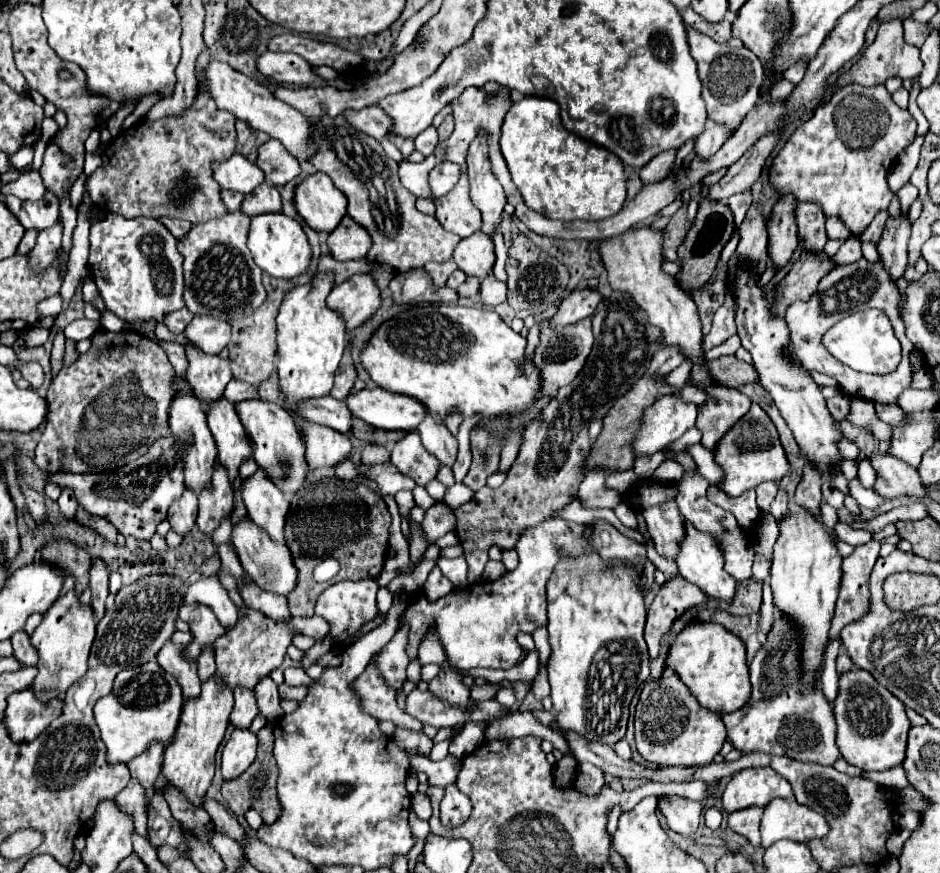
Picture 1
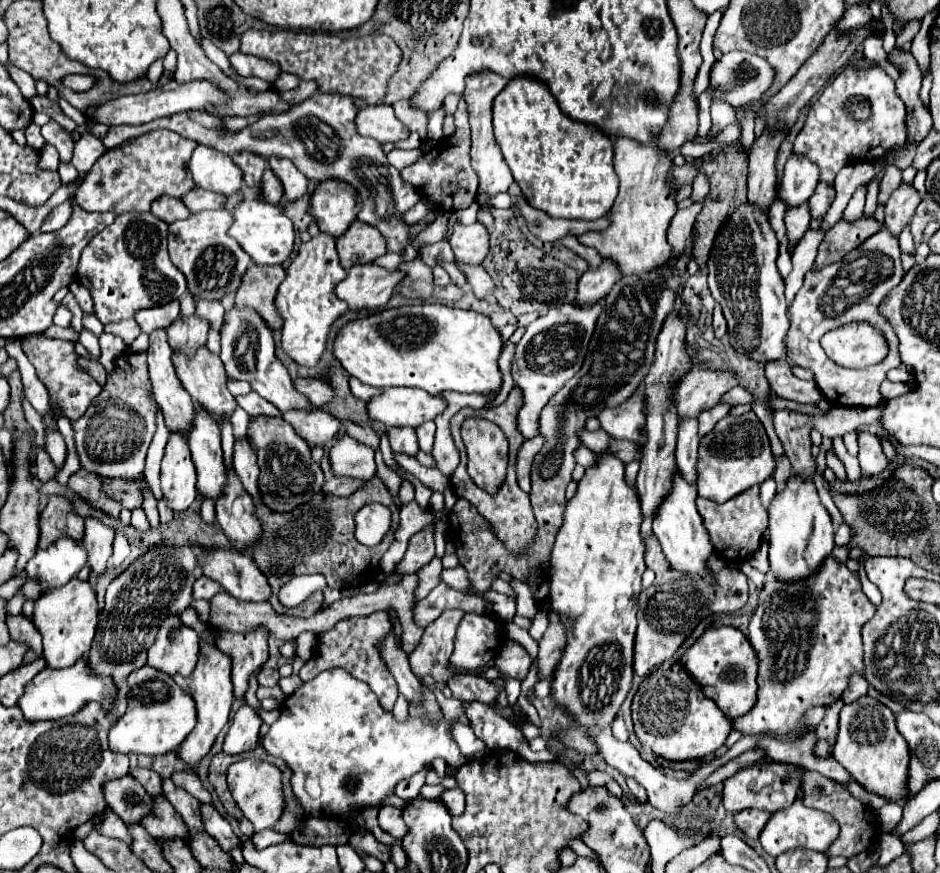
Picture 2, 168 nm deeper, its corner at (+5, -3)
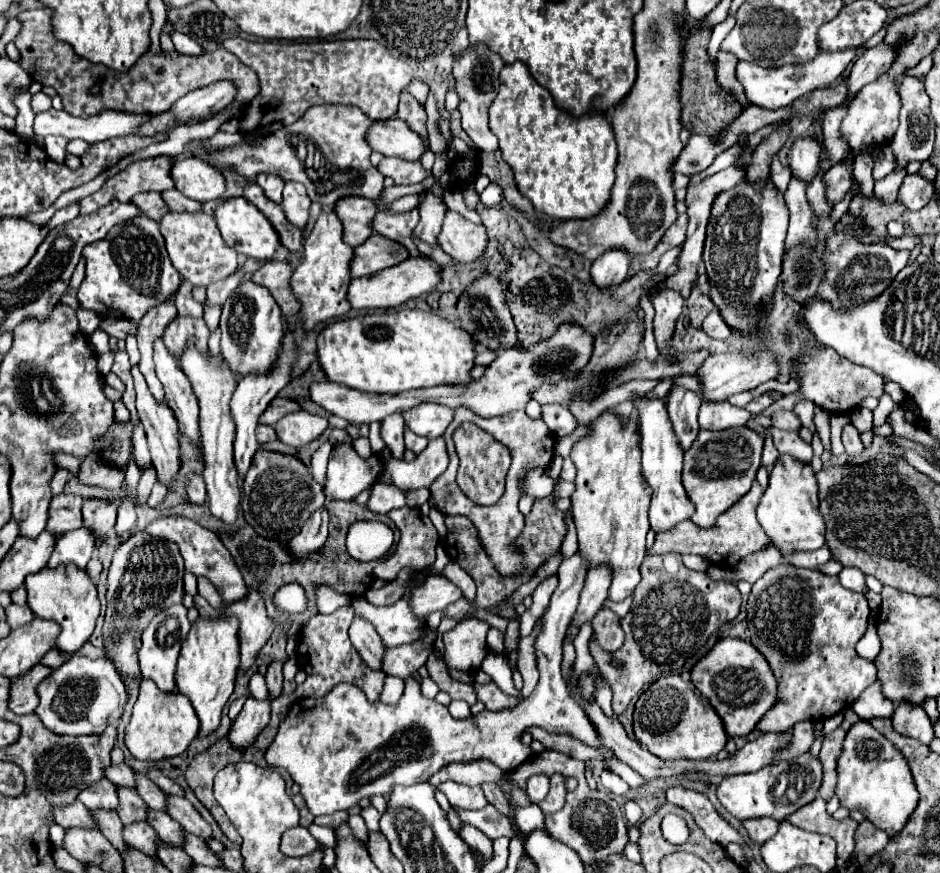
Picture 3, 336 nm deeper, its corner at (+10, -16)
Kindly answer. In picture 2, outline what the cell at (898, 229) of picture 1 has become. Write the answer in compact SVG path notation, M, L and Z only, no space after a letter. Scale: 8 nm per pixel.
M901 183L885 205L885 225L891 233L899 235L905 225L909 225L917 205L921 203L921 195L913 187L913 183Z

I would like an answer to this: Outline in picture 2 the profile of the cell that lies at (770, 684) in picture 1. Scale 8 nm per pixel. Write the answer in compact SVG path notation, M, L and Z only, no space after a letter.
M833 555L821 563L821 571L809 583L777 583L777 579L769 579L759 591L759 605L749 623L749 641L759 655L759 699L747 715L733 721L733 727L743 735L769 733L779 741L801 739L799 725L803 713L811 707L835 703L847 689L851 675L865 675L861 627L873 615L875 605L861 591L859 575L851 573Z

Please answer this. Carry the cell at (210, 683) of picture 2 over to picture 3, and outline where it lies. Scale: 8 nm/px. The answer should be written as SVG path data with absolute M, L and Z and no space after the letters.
M222 612L218 620L198 618L198 622L192 626L188 634L188 640L184 642L176 668L176 690L190 698L200 720L198 738L210 736L220 726L222 710L234 690L238 664L240 652L236 644L236 620L226 618Z

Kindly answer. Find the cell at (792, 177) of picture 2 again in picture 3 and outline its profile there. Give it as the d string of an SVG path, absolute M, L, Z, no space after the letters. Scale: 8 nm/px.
M810 136L798 138L788 152L788 166L790 166L794 178L804 180L804 184L810 184L816 178L816 174L820 172L818 140L814 140Z

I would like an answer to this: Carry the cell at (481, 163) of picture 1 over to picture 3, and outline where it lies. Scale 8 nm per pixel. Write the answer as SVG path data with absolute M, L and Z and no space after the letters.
M482 44L480 48L466 48L464 56L454 64L454 78L456 78L456 94L460 96L460 114L462 114L462 128L472 138L474 146L480 152L494 152L498 148L496 136L488 128L488 108L498 94L498 74L502 70L502 60L494 52L488 52Z

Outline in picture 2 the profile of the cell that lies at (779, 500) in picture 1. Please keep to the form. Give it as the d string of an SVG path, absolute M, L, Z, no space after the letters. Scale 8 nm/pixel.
M787 457L775 459L775 473L773 473L773 477L775 477L777 485L783 485L789 479L789 475L791 475L791 463L789 463L789 459Z

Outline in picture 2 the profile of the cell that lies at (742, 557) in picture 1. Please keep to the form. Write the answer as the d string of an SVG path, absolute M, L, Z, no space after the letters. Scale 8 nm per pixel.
M683 419L679 423L679 437L677 437L677 467L683 473L683 477L689 483L697 483L697 447L699 447L699 435L697 435L697 419Z

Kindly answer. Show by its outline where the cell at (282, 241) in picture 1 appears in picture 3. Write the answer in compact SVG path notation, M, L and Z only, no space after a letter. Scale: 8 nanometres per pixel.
M230 198L230 200L222 202L216 210L216 222L222 232L224 242L248 258L272 260L276 250L280 248L280 236L268 222L268 218L256 206L248 204L248 200L244 200L244 198Z

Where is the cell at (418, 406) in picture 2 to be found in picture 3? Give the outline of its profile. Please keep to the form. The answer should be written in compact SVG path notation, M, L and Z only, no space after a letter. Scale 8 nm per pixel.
M422 402L422 404L402 412L402 416L404 416L404 424L414 434L432 440L432 438L438 438L444 434L444 430L452 422L454 412L450 408L444 408L442 404Z

